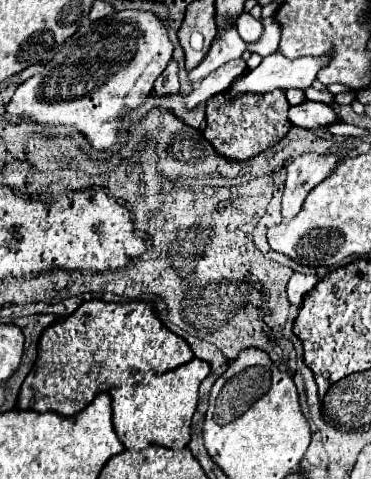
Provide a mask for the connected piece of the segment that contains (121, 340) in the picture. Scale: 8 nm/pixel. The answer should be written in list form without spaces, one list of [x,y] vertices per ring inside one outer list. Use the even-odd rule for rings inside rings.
[[[99,299],[85,301],[75,313],[65,319],[55,321],[45,329],[37,349],[35,375],[27,375],[17,407],[29,411],[55,411],[59,415],[75,415],[85,409],[95,395],[101,391],[109,391],[115,385],[135,385],[140,383],[149,372],[164,373],[177,369],[179,365],[193,359],[193,351],[189,343],[169,331],[159,319],[151,301],[127,301],[127,303],[105,303]]]

